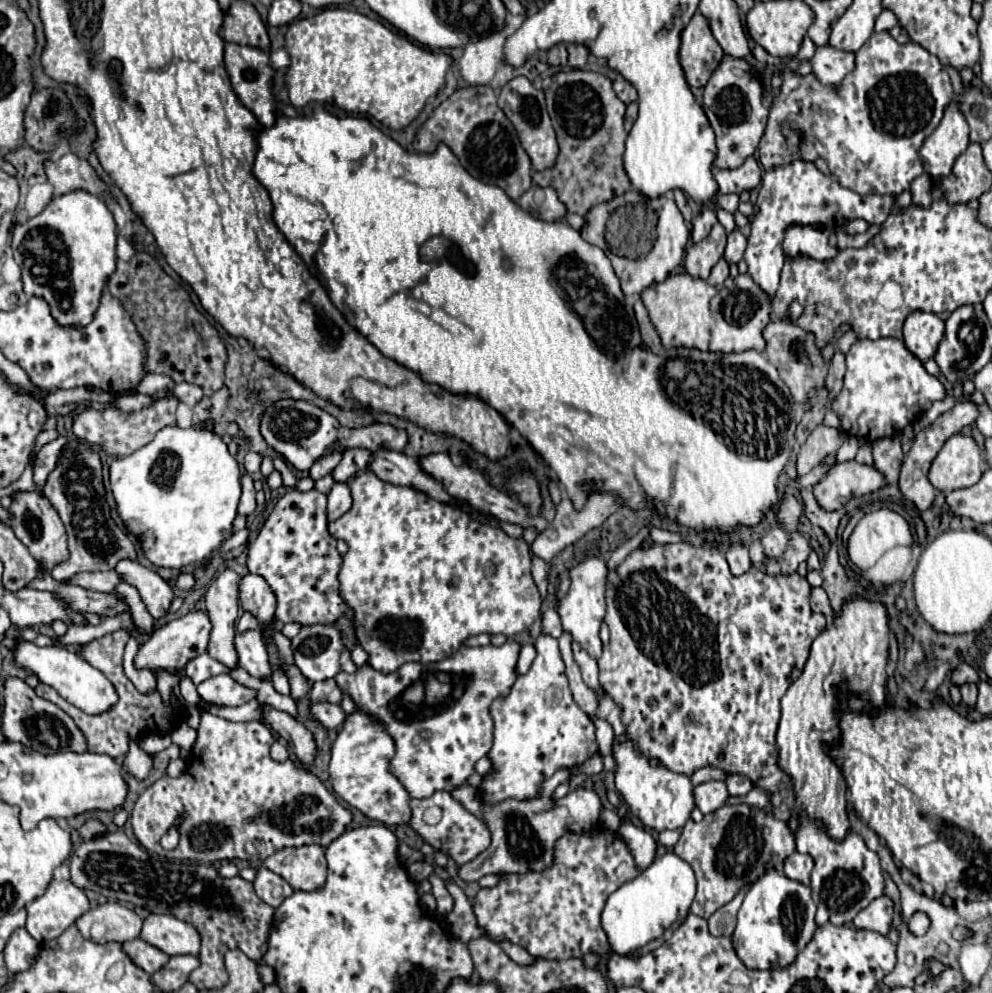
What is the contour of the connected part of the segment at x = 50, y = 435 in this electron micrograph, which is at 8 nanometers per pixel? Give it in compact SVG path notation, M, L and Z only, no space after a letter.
M48 414L46 422L44 422L44 426L42 426L42 434L38 434L38 438L36 438L36 444L31 453L31 459L36 457L38 450L40 450L44 444L52 442L56 436L58 436L58 432L56 432L56 414Z

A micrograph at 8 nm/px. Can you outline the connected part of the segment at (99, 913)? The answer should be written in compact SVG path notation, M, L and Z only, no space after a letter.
M106 902L102 906L96 906L76 922L84 938L90 938L90 930L94 924L104 924L106 942L112 942L112 940L128 942L128 940L138 938L142 930L142 918L134 910L116 902L114 904Z

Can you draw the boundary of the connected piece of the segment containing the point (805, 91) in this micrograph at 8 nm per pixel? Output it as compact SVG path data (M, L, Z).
M874 32L856 52L856 68L836 86L820 84L814 74L798 76L792 70L782 70L780 76L782 86L772 100L768 126L758 146L760 164L764 170L772 170L794 160L824 158L832 176L856 194L898 196L908 190L912 180L924 172L918 150L940 124L946 106L954 98L950 76L940 60L916 42L898 44L890 32Z

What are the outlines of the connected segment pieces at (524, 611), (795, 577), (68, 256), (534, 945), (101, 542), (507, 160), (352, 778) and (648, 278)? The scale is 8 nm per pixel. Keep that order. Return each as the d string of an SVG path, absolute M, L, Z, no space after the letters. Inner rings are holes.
M364 470L362 474L358 474L350 482L350 492L352 492L352 508L344 516L340 516L338 520L328 522L328 530L334 538L344 540L348 544L348 552L344 554L344 564L342 564L342 570L338 576L340 578L340 594L348 602L348 606L354 610L356 636L358 636L360 646L370 654L368 664L374 670L394 672L406 662L420 662L420 664L438 662L438 660L454 654L460 648L462 640L466 640L468 636L504 634L510 638L510 636L530 628L532 622L538 618L542 598L540 598L540 592L538 592L538 588L532 580L532 574L530 574L530 560L532 560L530 548L522 538L510 538L508 534L504 534L498 528L492 528L488 524L480 524L474 518L470 518L470 514L460 512L458 508L452 508L448 504L440 504L440 502L432 500L430 496L426 496L424 492L382 482L372 470Z
M654 544L648 548L632 550L626 556L626 560L608 574L604 622L610 628L610 642L604 646L604 654L598 660L598 668L600 668L600 686L622 708L622 724L626 726L628 738L636 742L638 754L648 758L658 758L668 770L674 770L678 774L692 774L702 766L714 766L724 770L726 774L742 774L748 776L752 784L764 790L766 794L772 794L780 786L786 786L790 778L778 766L778 750L774 740L780 720L780 698L784 696L788 686L802 674L802 668L810 654L810 644L826 628L824 614L812 612L808 596L810 596L810 584L798 572L772 576L768 572L750 566L748 572L732 576L724 554L720 554L718 550L710 550L706 546Z
M86 190L56 196L48 206L24 224L12 228L12 252L22 268L26 296L42 296L52 310L52 316L64 326L86 326L92 322L108 276L116 270L116 222L106 204Z
M598 828L594 834L566 834L556 842L554 866L544 872L526 874L504 874L494 888L482 888L476 894L474 914L478 924L486 930L486 936L494 940L508 938L514 944L526 948L534 958L582 958L586 954L606 954L610 950L608 938L600 926L600 914L606 898L624 882L636 878L638 870L628 846L612 832Z
M70 436L60 454L58 466L48 474L46 486L42 490L52 506L58 510L68 534L70 558L50 570L56 580L70 580L78 572L114 570L114 566L122 558L136 560L136 548L130 536L126 534L126 530L116 526L110 516L110 506L106 502L106 490L102 484L102 462L96 446L90 446L88 442Z
M490 86L458 88L452 96L434 108L430 118L416 132L414 150L432 152L438 142L444 142L456 154L468 174L486 184L500 186L514 202L518 202L518 198L532 184L530 158L524 152L512 122L498 108L496 94Z
M356 710L340 730L336 742L332 744L330 758L330 782L334 792L346 800L352 808L360 810L372 820L378 820L386 826L410 822L410 794L388 770L388 762L394 756L394 740L384 730L382 724L374 722L364 712Z
M634 190L590 210L580 234L586 242L604 248L606 256L610 252L610 262L618 274L624 294L640 294L652 282L662 282L682 262L684 248L690 238L684 218L672 198L660 196L656 200L648 200ZM658 216L664 216L664 230L658 230L656 226Z

